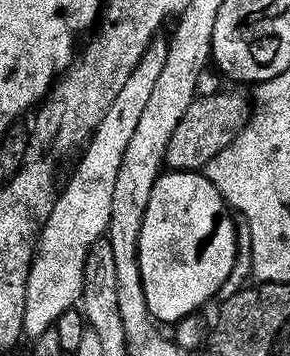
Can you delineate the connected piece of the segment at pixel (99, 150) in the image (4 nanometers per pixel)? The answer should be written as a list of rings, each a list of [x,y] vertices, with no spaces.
[[[168,40],[154,41],[147,55],[143,55],[139,67],[135,67],[131,79],[127,79],[123,91],[119,91],[115,103],[111,103],[111,111],[103,115],[103,123],[99,123],[84,146],[73,178],[66,185],[64,182],[55,207],[41,230],[33,258],[27,283],[26,338],[36,339],[52,330],[57,320],[80,302],[87,255],[109,232],[111,198],[115,195],[115,182],[119,180],[119,167],[123,164],[127,146],[135,136],[135,127],[139,127],[143,110],[155,91],[155,83],[159,81],[168,54]]]

